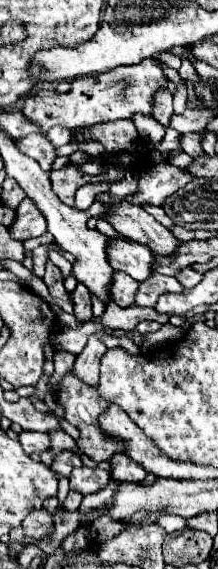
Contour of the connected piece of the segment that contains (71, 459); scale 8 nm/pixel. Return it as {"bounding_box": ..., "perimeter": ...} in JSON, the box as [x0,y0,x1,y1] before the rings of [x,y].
{"bounding_box":[52,450,82,476],"perimeter":[[[60,450],[56,456],[54,456],[54,462],[52,462],[52,470],[62,474],[62,476],[68,476],[72,472],[72,468],[80,466],[82,464],[82,458],[80,454],[72,452],[72,450]]]}

